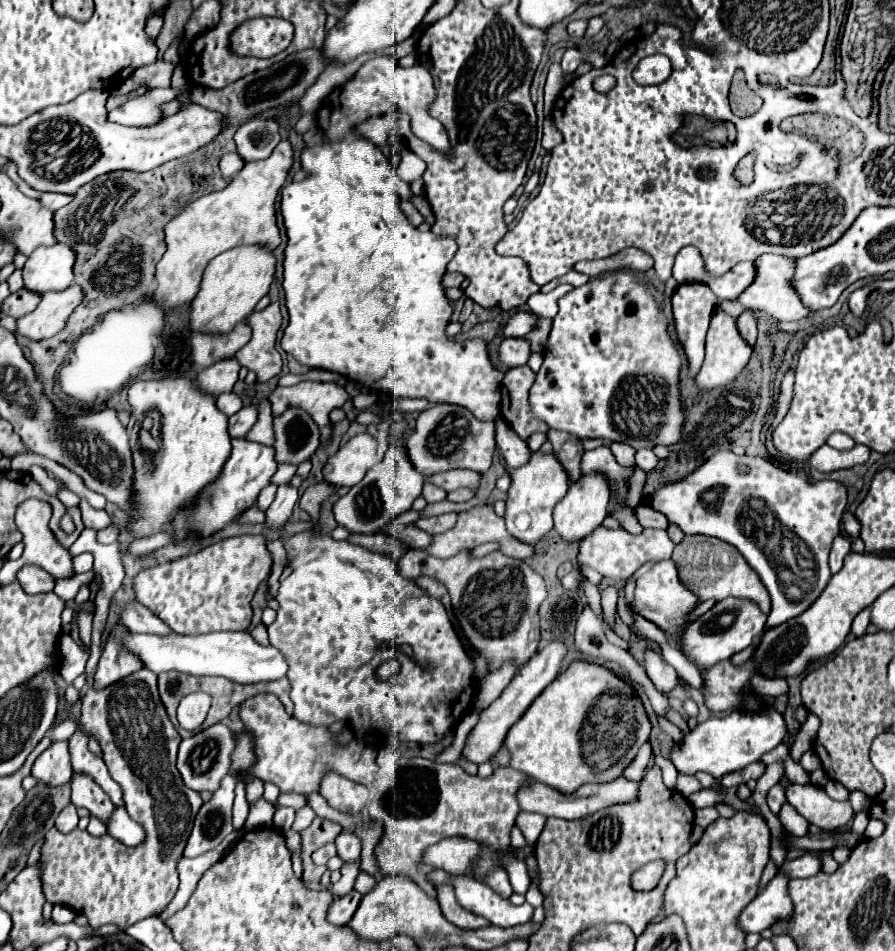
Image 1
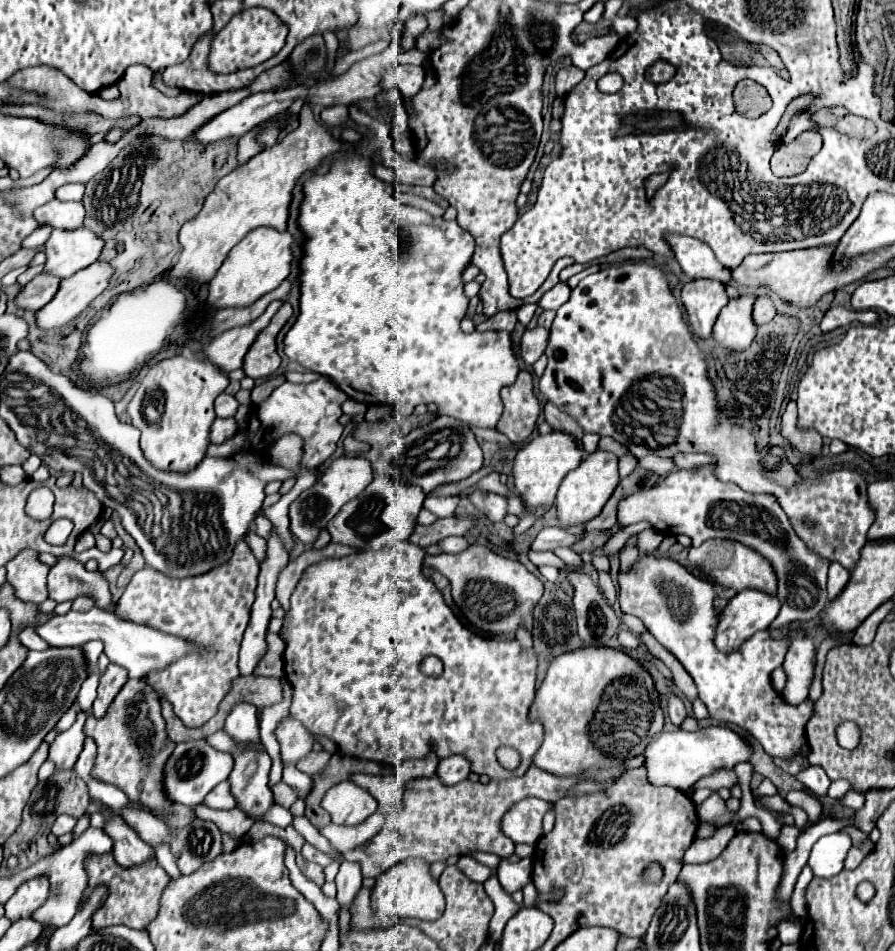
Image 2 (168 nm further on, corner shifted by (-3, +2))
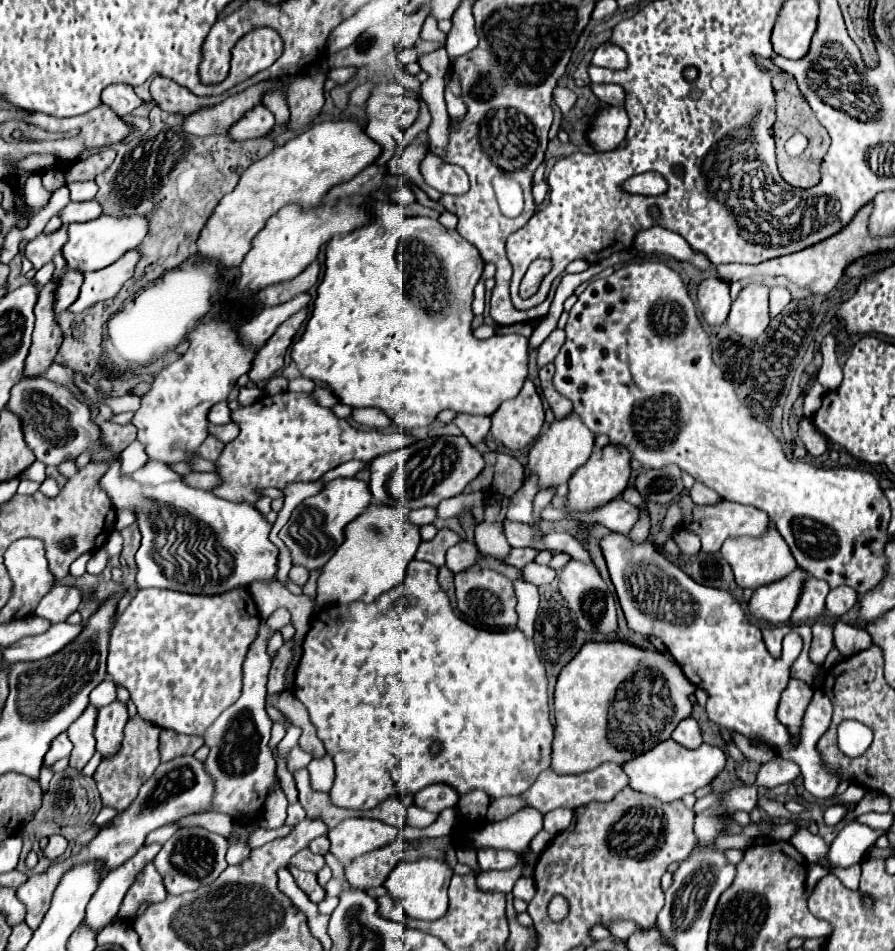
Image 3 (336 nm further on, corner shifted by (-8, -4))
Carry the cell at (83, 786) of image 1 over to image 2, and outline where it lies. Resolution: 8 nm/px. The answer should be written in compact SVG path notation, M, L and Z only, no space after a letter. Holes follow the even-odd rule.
M99 803L99 807L101 807L101 815L105 817L103 831L113 837L113 855L119 865L131 867L153 857L151 847L139 839L139 835L125 823L121 815L113 813L103 803Z

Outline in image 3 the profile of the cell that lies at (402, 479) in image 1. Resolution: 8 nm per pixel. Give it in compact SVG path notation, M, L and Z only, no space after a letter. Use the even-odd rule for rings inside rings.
M370 505L346 527L346 541L322 567L314 611L318 613L328 605L348 605L354 601L372 603L384 591L390 591L404 581L406 567L414 559L418 545L420 533L416 525L412 525L392 507Z

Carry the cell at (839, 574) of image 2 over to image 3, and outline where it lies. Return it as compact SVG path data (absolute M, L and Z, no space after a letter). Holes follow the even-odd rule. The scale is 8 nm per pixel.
M838 587L838 589L832 589L832 591L828 593L826 609L828 609L832 615L840 617L840 615L844 615L846 611L850 611L856 601L858 601L858 593L856 593L854 589L850 589L850 587Z

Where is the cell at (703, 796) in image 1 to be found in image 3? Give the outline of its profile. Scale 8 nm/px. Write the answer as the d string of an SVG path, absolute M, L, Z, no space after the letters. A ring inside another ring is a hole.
M834 803L824 811L824 821L826 821L826 825L836 825L846 817L846 813L848 813L848 809L844 805Z

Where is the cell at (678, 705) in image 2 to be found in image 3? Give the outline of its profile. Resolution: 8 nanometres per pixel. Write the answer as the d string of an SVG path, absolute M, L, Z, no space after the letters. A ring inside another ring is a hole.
M692 719L682 721L682 723L680 723L680 727L676 727L676 729L674 729L672 739L674 739L676 743L680 743L682 747L686 747L686 749L696 749L696 747L700 747L700 745L702 745L700 727L698 727L698 723L696 723L696 721L692 721Z

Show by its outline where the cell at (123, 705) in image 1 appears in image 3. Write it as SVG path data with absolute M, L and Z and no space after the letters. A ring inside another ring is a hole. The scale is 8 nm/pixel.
M138 715L126 723L124 741L122 741L120 753L114 755L114 757L110 757L110 759L104 759L100 763L100 767L96 769L96 773L94 773L94 781L98 785L98 791L100 791L100 797L102 797L104 805L114 807L118 811L124 811L128 807L128 803L132 803L132 799L138 793L138 787L160 765L158 735L160 735L160 727L156 727L154 723L148 723L148 721L140 719Z

